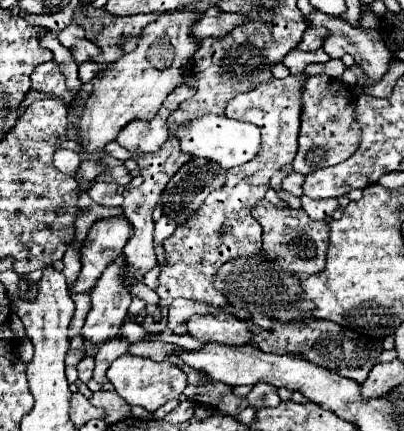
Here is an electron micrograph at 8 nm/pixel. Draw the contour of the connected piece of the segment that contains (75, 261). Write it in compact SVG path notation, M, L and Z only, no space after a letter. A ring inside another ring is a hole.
M75 241L69 243L69 249L63 255L63 265L65 265L63 273L65 273L65 277L69 281L69 289L71 289L71 283L77 279L79 269L81 269L81 257L79 257L79 249L75 247Z

